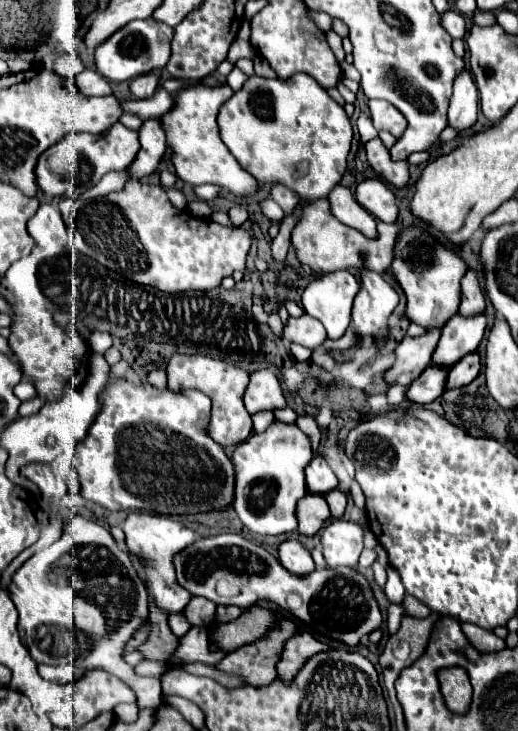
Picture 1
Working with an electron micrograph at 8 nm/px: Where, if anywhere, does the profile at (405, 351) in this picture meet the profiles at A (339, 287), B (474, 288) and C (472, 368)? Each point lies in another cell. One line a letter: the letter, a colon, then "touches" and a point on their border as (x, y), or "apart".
A: apart
B: apart
C: apart

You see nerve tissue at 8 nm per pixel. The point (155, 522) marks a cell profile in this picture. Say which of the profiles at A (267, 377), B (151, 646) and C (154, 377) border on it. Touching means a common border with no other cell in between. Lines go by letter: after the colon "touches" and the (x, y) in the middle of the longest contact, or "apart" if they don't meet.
A: apart
B: touches (159, 610)
C: apart

